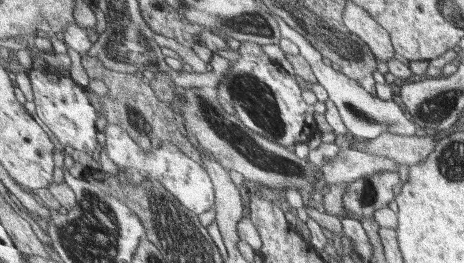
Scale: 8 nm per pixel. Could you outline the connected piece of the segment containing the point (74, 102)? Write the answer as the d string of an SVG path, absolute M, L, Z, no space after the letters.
M46 68L32 69L29 73L31 78L37 113L47 127L55 133L57 139L61 139L63 145L71 145L76 152L91 149L92 152L99 143L99 129L97 129L97 119L101 114L93 107L91 99L82 87L74 81L71 76L62 75L57 71L49 71Z

